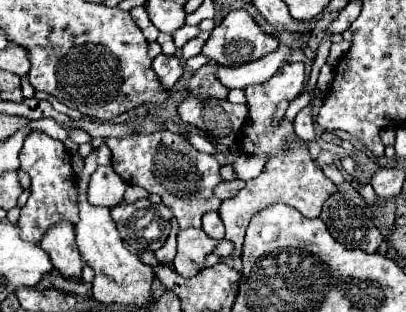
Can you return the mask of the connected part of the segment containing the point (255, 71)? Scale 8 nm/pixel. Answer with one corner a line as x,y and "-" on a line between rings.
285,43
279,45
273,53
267,53
265,57
239,65
239,67
219,67
217,71
217,79
225,85
225,87
235,87
235,89
245,89
247,85
257,85
267,81
269,77
273,77
273,73
277,73
277,69
289,61
291,53
293,53
295,45
293,43

